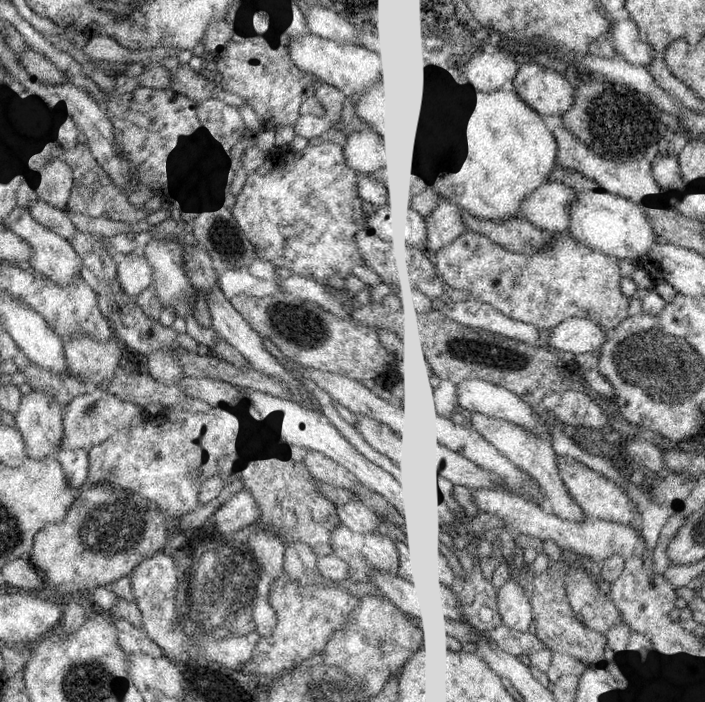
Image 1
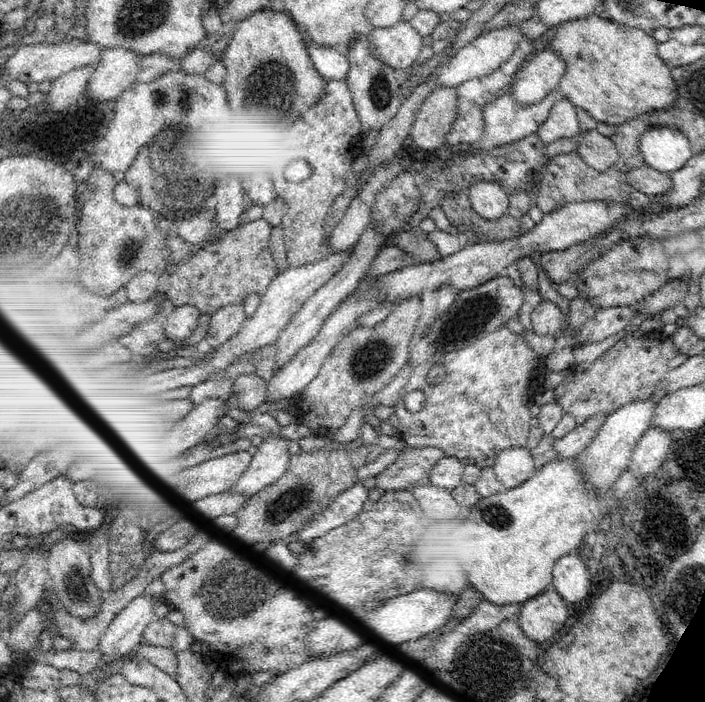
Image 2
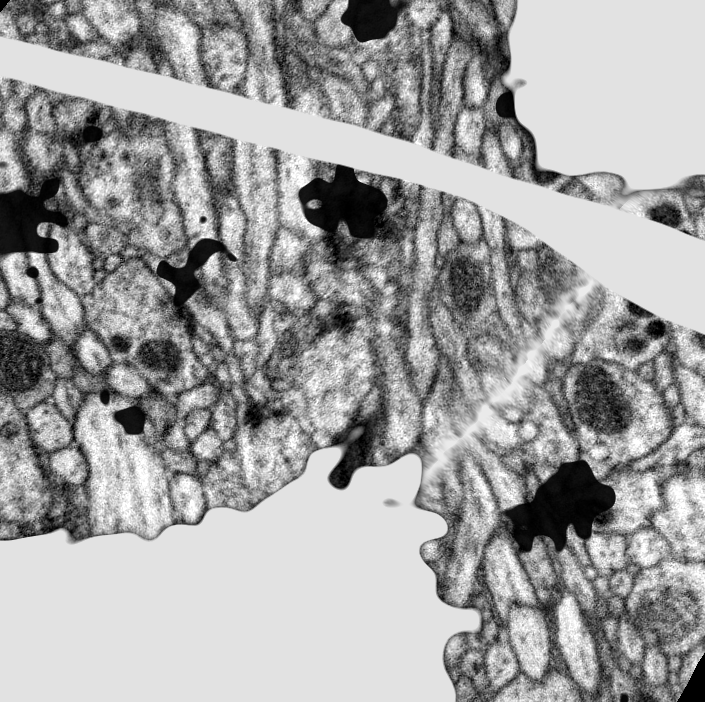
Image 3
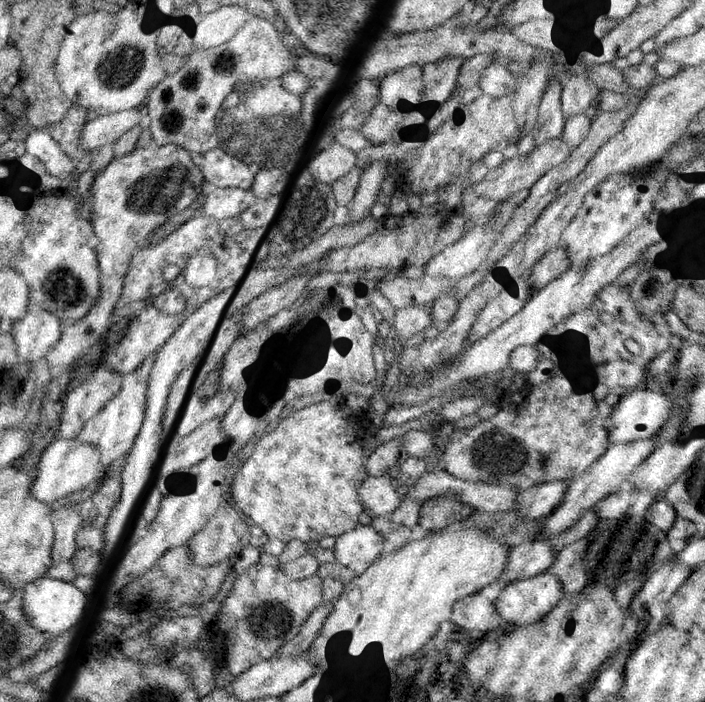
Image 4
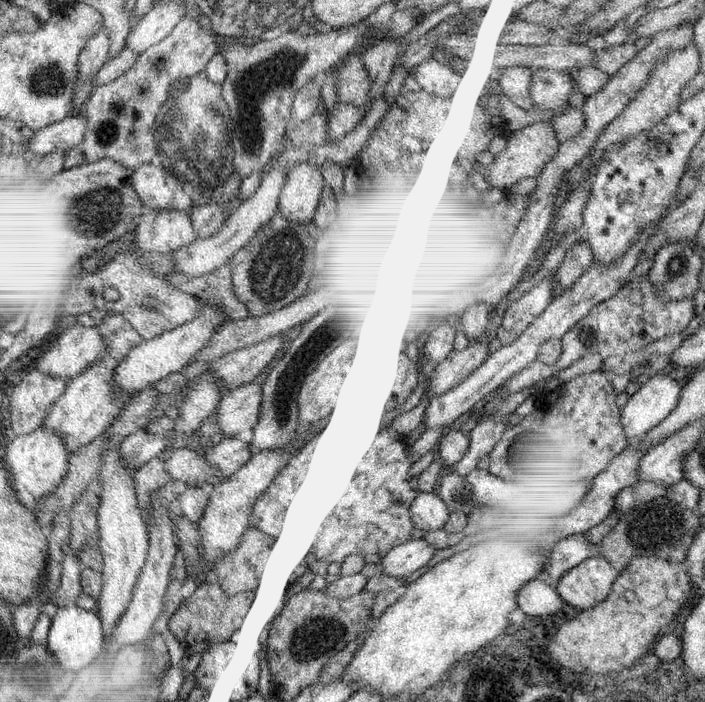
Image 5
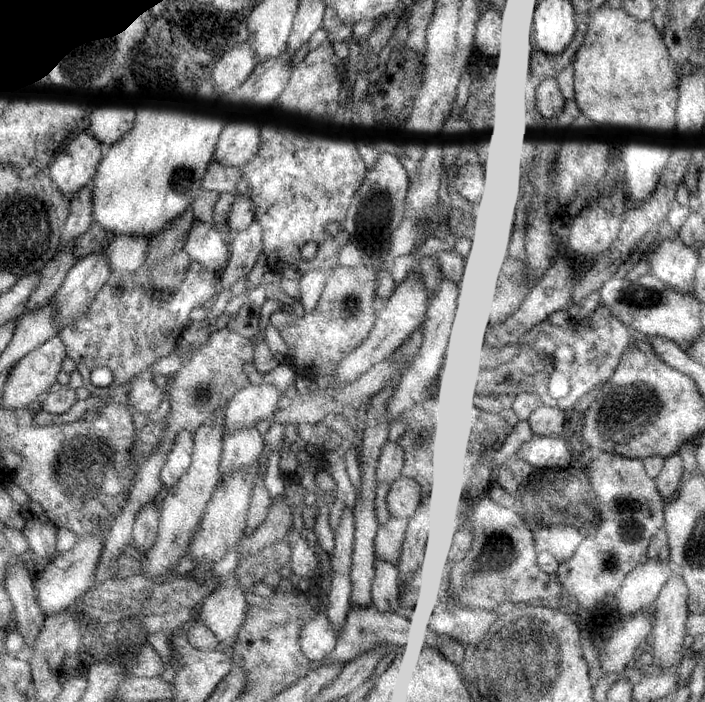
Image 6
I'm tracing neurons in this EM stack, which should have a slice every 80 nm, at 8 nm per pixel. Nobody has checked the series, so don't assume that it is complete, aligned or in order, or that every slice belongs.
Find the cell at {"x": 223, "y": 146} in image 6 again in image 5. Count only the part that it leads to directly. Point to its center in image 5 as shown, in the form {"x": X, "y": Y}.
{"x": 412, "y": 555}

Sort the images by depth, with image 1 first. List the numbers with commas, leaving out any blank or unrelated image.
1, 2, 6, 3, 4, 5

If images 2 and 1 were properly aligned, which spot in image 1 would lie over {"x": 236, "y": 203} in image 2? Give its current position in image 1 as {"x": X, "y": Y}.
{"x": 229, "y": 507}

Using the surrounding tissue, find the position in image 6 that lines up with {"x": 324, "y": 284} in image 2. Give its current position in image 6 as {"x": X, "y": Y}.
{"x": 416, "y": 356}

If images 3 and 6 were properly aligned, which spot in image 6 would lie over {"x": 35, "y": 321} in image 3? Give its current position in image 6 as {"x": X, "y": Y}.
{"x": 29, "y": 290}

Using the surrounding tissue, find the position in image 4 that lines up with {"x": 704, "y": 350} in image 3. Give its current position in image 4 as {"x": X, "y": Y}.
{"x": 118, "y": 91}

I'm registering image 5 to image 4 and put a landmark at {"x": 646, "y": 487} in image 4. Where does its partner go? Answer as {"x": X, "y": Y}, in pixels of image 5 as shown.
{"x": 666, "y": 470}

